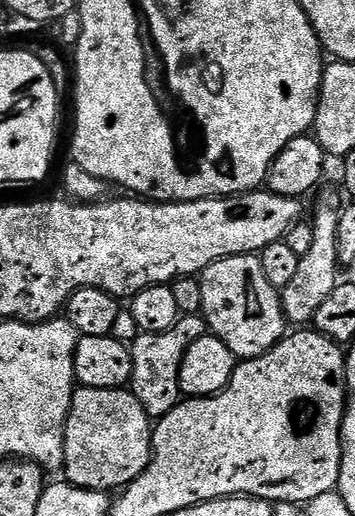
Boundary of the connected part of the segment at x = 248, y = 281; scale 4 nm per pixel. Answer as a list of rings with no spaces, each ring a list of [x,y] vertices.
[[[259,254],[235,255],[214,261],[198,278],[202,285],[202,318],[209,332],[217,335],[237,360],[258,357],[284,338],[286,320],[280,291],[266,281]]]

